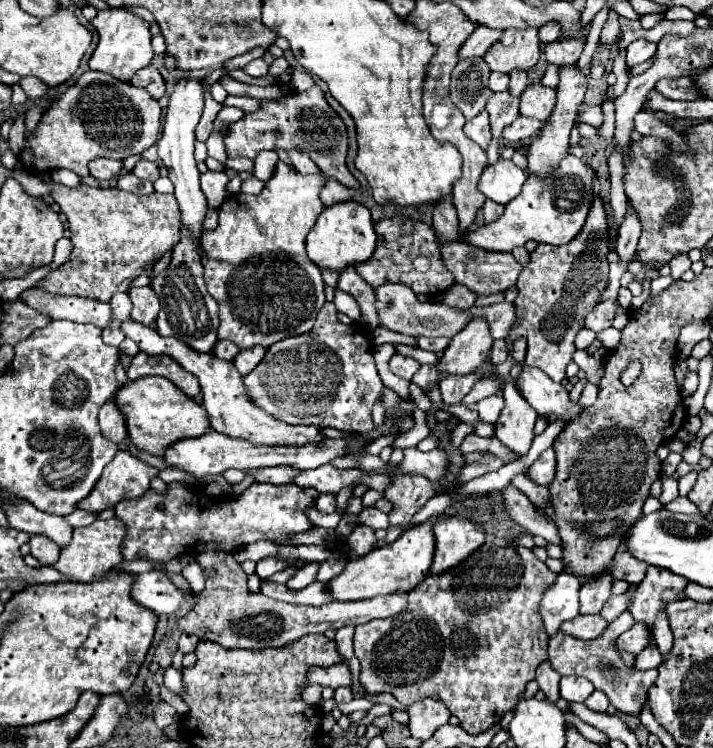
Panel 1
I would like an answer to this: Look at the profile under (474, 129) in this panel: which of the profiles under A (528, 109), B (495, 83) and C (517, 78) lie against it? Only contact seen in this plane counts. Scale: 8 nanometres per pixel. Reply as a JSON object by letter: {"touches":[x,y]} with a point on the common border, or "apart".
{"A":"apart","B":"apart","C":"apart"}

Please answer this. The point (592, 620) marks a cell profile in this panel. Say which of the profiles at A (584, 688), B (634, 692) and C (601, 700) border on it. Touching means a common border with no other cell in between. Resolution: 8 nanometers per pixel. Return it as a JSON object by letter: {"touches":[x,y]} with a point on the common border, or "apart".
{"A":"apart","B":{"touches":[578,637]},"C":"apart"}

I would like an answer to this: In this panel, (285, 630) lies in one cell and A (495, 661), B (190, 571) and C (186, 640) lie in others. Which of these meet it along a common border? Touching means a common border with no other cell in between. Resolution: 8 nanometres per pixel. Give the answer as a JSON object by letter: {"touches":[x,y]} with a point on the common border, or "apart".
{"A":{"touches":[387,617]},"B":{"touches":[203,588]},"C":{"touches":[193,634]}}

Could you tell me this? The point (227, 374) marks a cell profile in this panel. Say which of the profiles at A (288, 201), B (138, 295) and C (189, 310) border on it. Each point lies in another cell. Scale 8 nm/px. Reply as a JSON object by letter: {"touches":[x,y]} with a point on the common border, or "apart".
{"A":{"touches":[237,369]},"B":{"touches":[139,321]},"C":{"touches":[183,342]}}

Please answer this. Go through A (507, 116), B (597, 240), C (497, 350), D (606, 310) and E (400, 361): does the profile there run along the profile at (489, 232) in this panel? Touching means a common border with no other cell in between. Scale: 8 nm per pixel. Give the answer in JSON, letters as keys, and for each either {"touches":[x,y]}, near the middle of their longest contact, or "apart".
{"A":"apart","B":{"touches":[579,230]},"C":"apart","D":"apart","E":"apart"}

